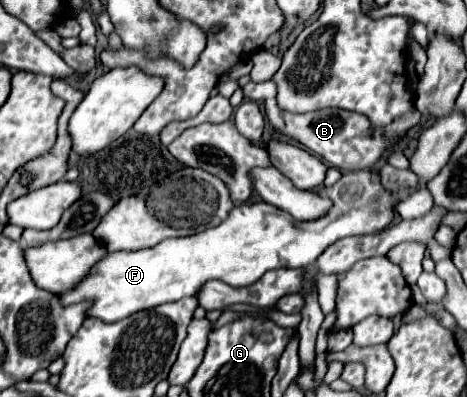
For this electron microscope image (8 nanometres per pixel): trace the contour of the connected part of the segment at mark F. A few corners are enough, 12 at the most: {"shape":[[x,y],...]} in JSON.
{"shape":[[378,172],[318,192],[324,218],[266,202],[216,228],[108,254],[62,304],[118,322],[312,266],[336,240],[380,232],[394,202]]}

